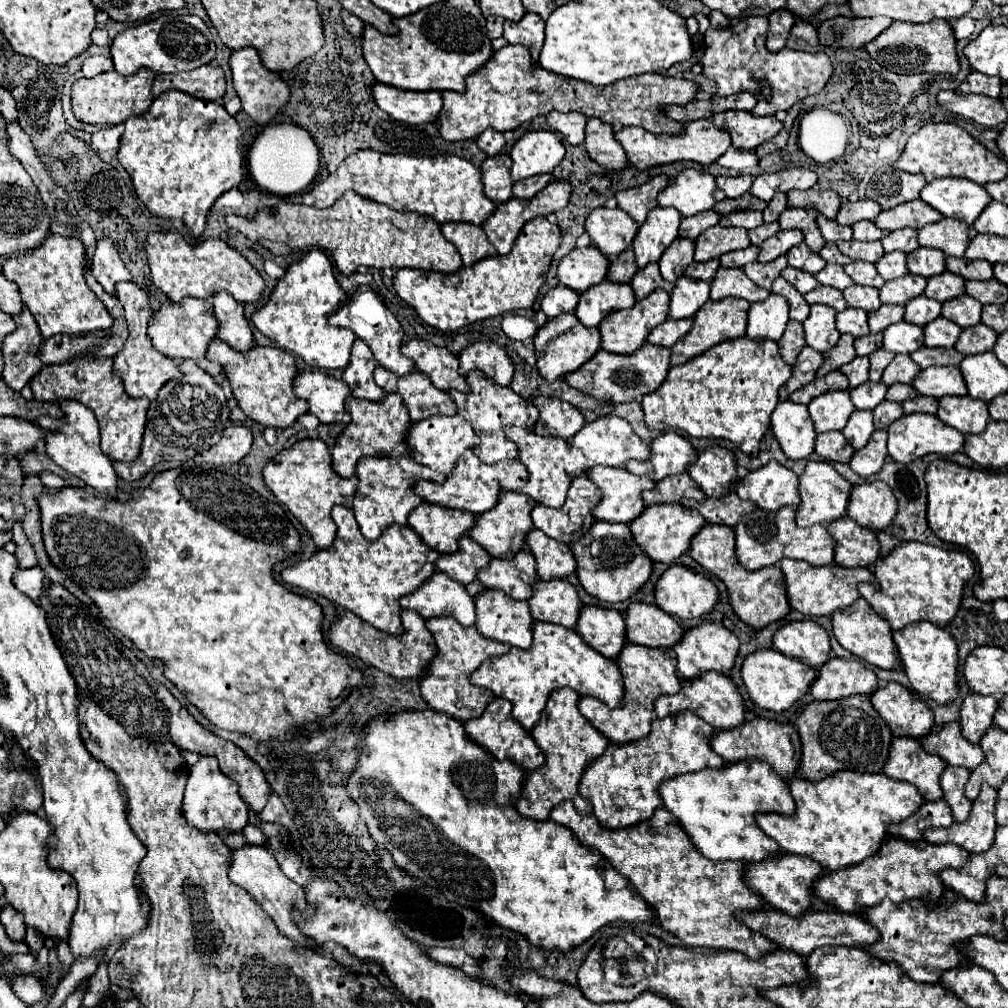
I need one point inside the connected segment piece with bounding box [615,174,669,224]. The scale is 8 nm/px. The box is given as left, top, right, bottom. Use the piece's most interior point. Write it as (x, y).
(638, 201)

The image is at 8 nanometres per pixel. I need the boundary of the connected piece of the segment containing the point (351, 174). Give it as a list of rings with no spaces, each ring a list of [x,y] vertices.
[[[359,150],[347,156],[339,168],[329,174],[327,180],[313,186],[315,206],[329,208],[347,190],[359,196],[371,198],[379,204],[387,204],[399,212],[417,212],[437,224],[445,222],[469,222],[481,226],[495,210],[495,204],[483,194],[481,172],[471,162],[459,156],[445,158],[421,158],[407,154],[379,154],[375,150]]]

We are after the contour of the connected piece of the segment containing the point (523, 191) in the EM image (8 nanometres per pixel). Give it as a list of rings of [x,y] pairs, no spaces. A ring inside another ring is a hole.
[[[539,174],[539,176],[531,176],[527,180],[517,180],[513,184],[513,196],[515,198],[533,198],[539,190],[543,190],[547,184],[551,182],[551,174]]]

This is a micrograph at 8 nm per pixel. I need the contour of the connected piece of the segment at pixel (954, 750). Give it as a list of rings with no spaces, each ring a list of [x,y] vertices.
[[[951,722],[941,730],[925,736],[921,740],[925,752],[941,756],[949,766],[963,766],[975,770],[983,762],[983,750],[979,744],[971,744],[963,738],[959,722]]]

